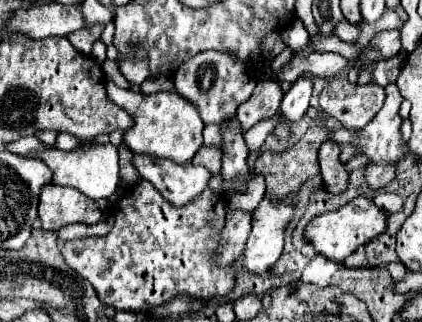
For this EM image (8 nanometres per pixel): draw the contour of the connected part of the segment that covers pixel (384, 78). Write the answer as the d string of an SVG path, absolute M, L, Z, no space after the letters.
M400 54L386 58L386 60L378 60L372 66L372 80L380 86L386 86L388 82L396 82L396 76L400 74L400 66L406 58L402 58Z

